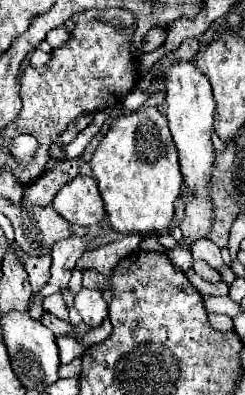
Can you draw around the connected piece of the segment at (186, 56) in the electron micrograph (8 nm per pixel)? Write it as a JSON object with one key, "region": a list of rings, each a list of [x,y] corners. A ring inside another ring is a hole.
{"region":[[[185,39],[179,45],[179,49],[175,53],[171,53],[171,59],[177,59],[177,61],[193,61],[197,49],[199,49],[199,41],[197,39]]]}

